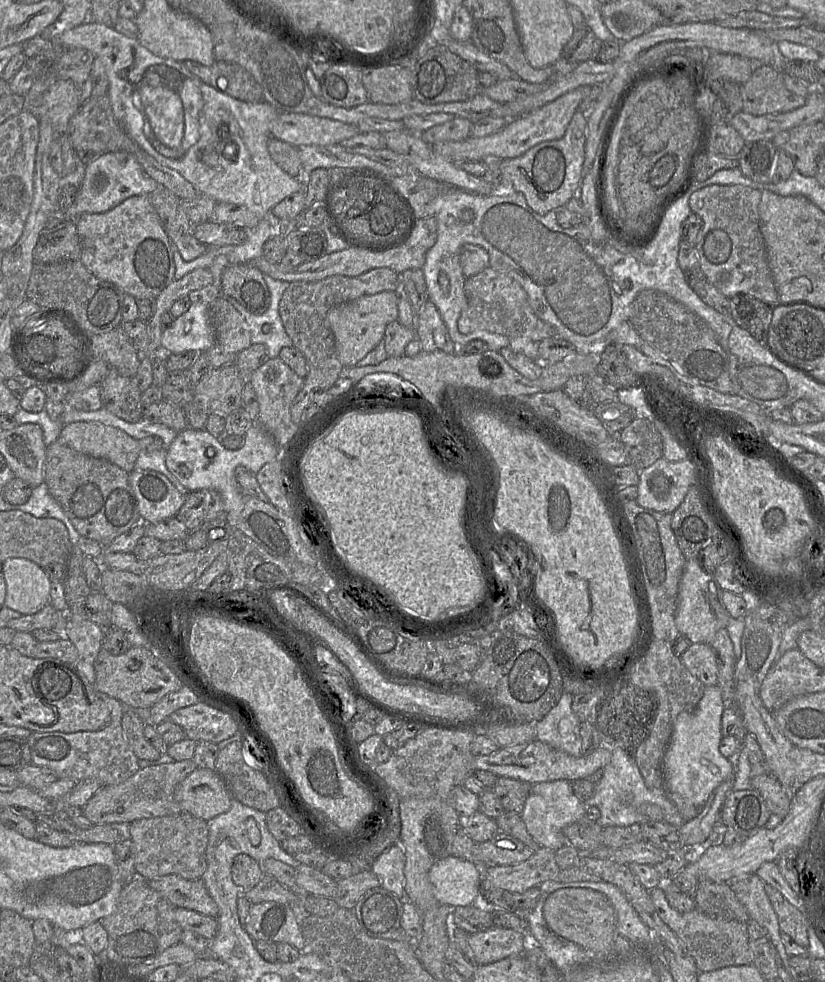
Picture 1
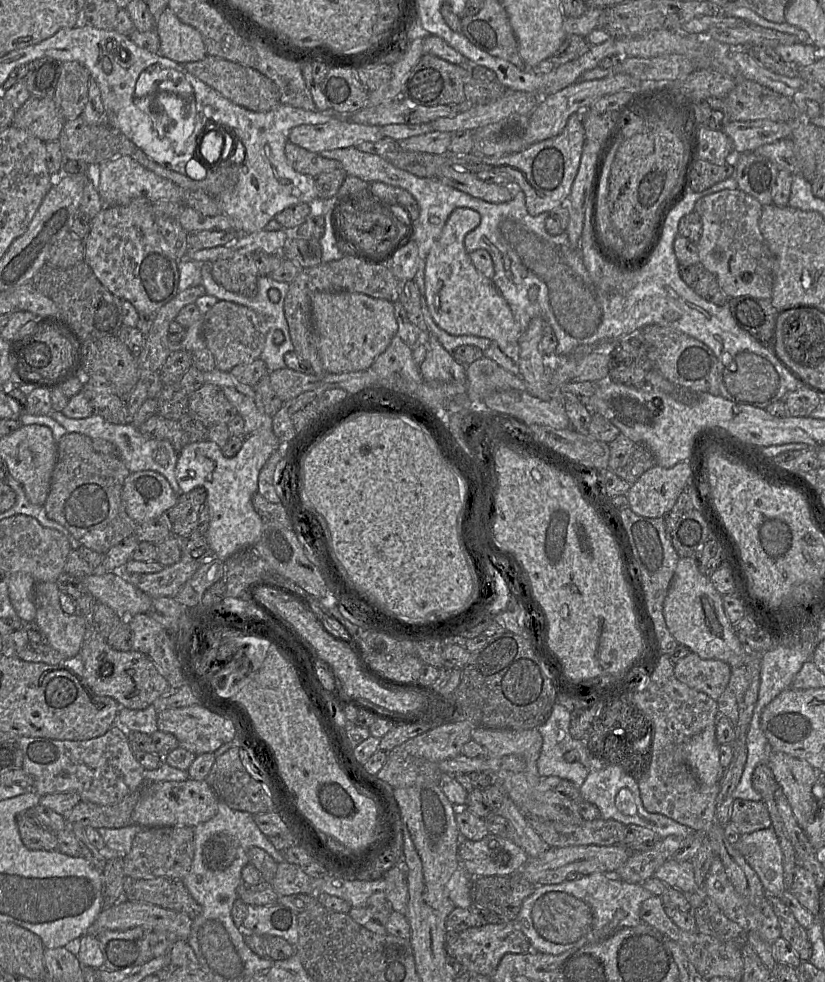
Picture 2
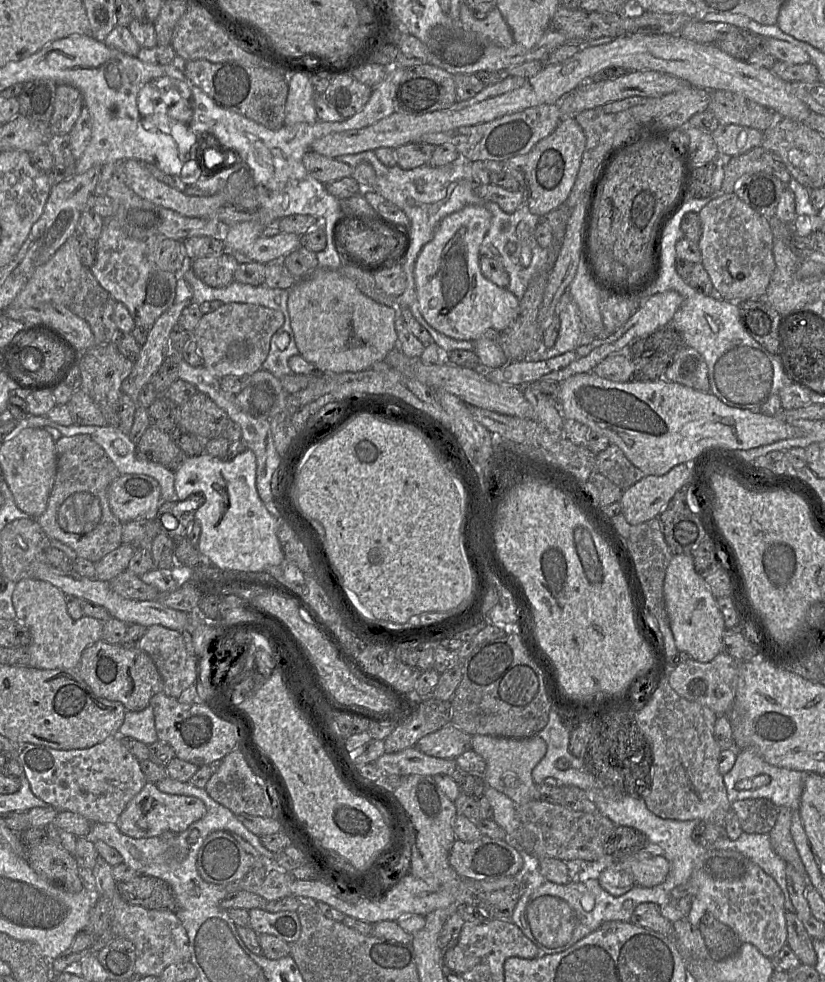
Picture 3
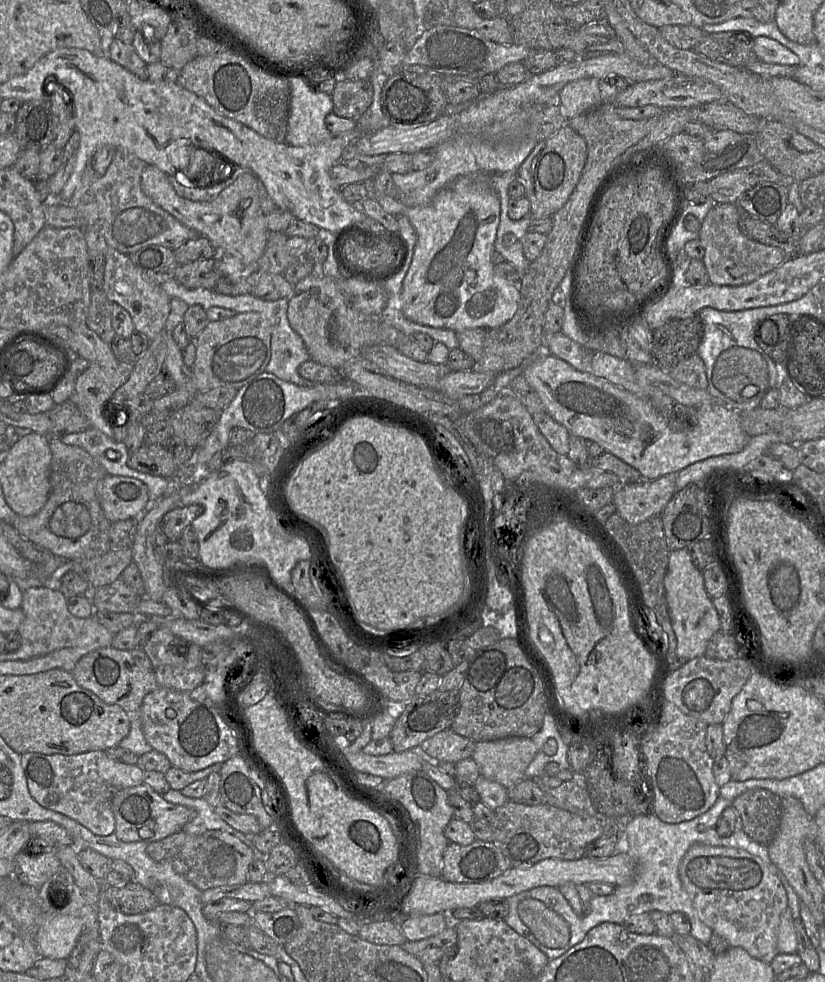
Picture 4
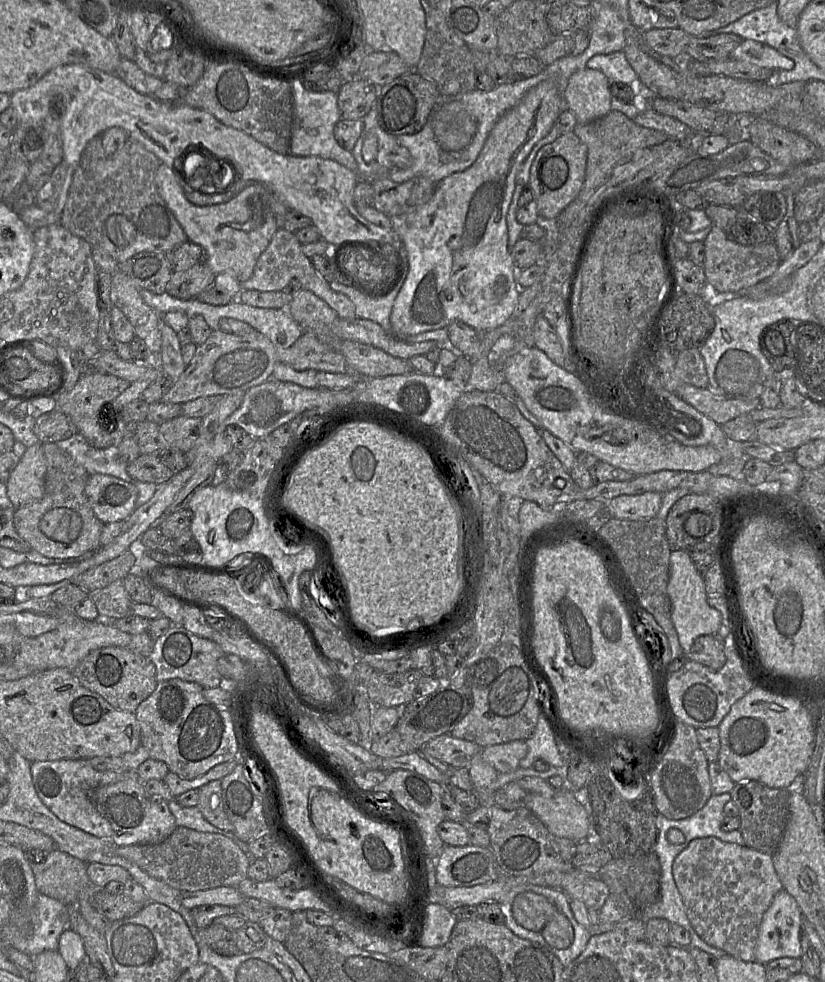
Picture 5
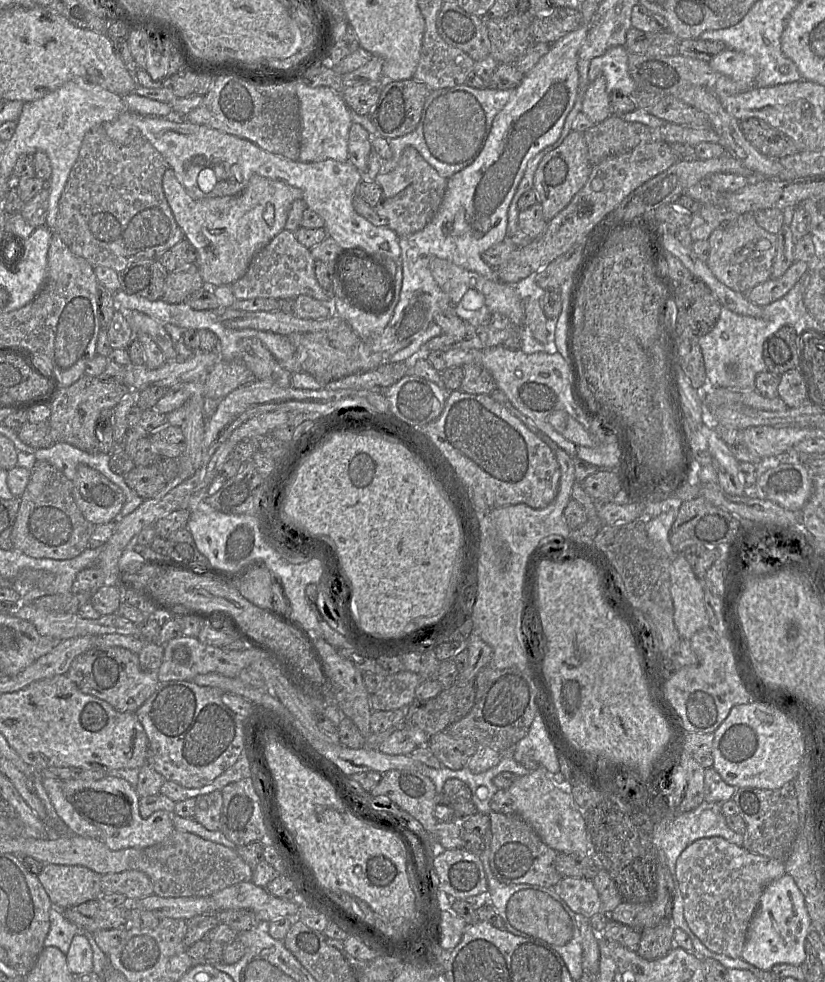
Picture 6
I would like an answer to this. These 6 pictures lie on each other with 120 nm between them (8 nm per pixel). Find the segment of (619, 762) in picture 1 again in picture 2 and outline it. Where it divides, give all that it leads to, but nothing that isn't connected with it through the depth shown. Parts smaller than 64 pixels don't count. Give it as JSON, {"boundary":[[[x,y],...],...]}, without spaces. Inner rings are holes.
{"boundary":[[[617,765],[595,766],[580,787],[583,800],[598,807],[603,820],[616,820],[624,825],[638,825],[657,833],[662,839],[676,835],[686,838],[692,831],[662,814],[648,812],[642,803],[638,782]]]}

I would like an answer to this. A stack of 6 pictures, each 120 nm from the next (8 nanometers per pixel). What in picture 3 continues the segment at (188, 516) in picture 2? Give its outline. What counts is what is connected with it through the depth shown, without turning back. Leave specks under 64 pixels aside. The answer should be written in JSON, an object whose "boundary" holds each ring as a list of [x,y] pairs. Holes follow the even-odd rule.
{"boundary":[[[200,495],[186,500],[161,501],[156,510],[156,524],[158,524],[159,533],[164,533],[171,539],[185,538],[194,522],[195,513],[201,505]]]}

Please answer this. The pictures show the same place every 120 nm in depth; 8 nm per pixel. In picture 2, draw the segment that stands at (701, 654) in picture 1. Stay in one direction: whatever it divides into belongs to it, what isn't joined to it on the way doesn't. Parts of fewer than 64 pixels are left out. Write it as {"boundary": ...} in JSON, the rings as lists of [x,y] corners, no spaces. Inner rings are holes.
{"boundary":[[[690,652],[676,663],[674,675],[689,688],[717,701],[729,683],[731,667],[721,660],[702,659]]]}

